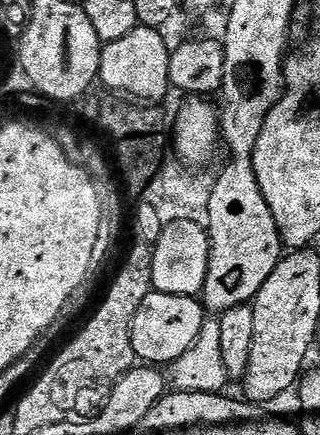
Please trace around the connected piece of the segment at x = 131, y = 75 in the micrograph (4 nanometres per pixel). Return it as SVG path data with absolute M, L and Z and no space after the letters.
M139 25L132 29L120 41L112 41L102 48L102 64L98 70L98 79L110 91L134 101L162 101L172 88L168 77L171 44L166 44L165 34L151 27Z

